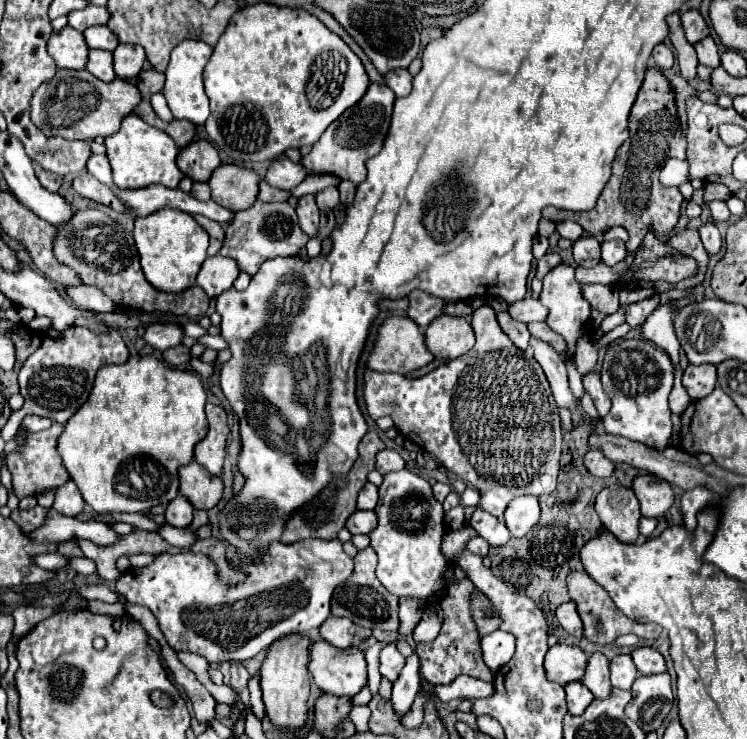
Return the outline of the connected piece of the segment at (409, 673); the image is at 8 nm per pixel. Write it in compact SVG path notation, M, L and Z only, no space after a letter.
M413 654L407 658L407 664L401 670L401 676L393 682L391 704L393 704L395 712L399 716L403 716L411 708L415 694L419 694L421 690L423 690L423 682L419 676L419 658L417 658L417 654Z

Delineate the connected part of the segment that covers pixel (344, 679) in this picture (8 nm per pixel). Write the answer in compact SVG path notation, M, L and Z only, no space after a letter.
M317 640L311 650L309 672L319 690L333 696L353 696L367 684L365 654L357 646L339 650L325 640Z

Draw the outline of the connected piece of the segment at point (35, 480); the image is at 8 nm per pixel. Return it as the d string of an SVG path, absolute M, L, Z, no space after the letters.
M53 424L49 430L41 430L41 432L31 432L27 434L27 446L7 454L7 468L13 474L13 492L19 500L25 496L37 496L45 490L61 488L69 480L57 456L57 438L61 436L61 432L63 432L63 424Z

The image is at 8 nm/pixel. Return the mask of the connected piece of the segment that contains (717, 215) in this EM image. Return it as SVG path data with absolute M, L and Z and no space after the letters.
M715 200L709 203L708 206L711 211L711 216L716 222L727 221L731 216L726 202Z

